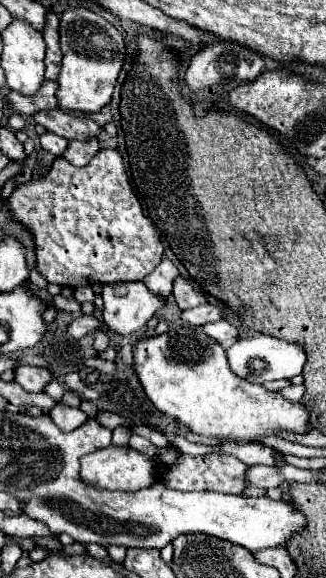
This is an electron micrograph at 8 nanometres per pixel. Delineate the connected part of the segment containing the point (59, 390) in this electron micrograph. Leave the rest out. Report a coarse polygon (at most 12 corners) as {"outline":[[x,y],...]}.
{"outline":[[54,372],[53,379],[45,387],[44,393],[56,402],[65,392],[64,385],[58,383]]}

